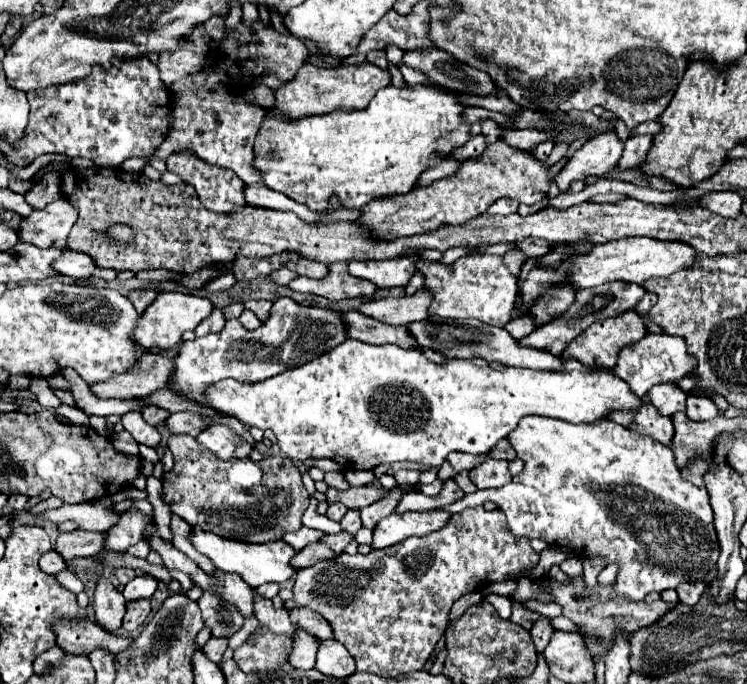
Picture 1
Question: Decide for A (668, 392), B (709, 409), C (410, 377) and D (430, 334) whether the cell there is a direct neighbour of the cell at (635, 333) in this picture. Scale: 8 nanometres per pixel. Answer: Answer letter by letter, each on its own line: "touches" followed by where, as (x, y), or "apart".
A: apart
B: apart
C: touches (600, 369)
D: touches (576, 360)

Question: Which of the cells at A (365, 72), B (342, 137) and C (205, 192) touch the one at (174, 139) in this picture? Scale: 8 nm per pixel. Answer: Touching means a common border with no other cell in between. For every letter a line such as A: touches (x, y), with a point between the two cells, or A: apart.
A: touches (293, 78)
B: touches (253, 152)
C: touches (208, 163)

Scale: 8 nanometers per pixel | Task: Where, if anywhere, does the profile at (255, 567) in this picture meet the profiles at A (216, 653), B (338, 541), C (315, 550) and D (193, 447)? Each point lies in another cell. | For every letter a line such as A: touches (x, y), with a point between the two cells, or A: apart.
A: apart
B: apart
C: touches (292, 563)
D: touches (233, 538)

